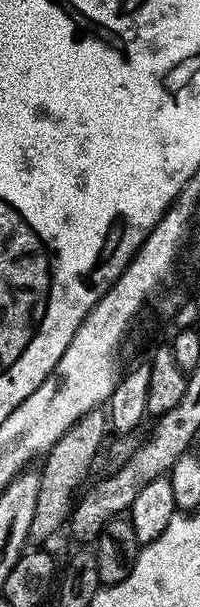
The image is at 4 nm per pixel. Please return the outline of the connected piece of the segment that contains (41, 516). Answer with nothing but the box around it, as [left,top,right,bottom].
[31,408,109,541]

